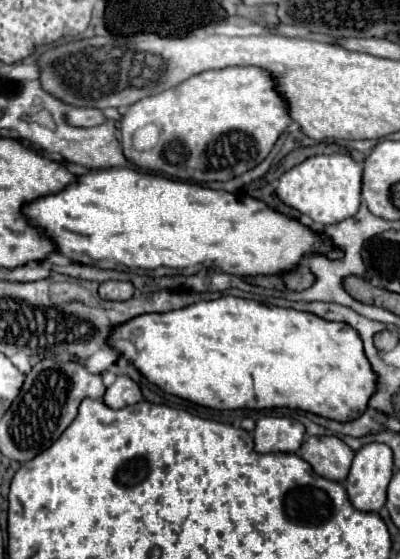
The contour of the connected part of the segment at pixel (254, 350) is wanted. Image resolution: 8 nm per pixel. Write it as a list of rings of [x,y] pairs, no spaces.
[[[224,295],[224,297],[212,299],[212,301],[198,301],[188,307],[166,311],[166,313],[144,313],[144,315],[132,317],[130,321],[114,327],[114,331],[108,337],[108,345],[112,349],[120,351],[120,355],[126,361],[130,361],[152,385],[160,387],[166,393],[178,395],[182,399],[188,399],[192,403],[212,407],[212,409],[290,407],[290,409],[304,409],[304,411],[334,419],[334,421],[352,421],[352,419],[360,417],[360,413],[368,405],[370,393],[374,393],[374,373],[370,373],[370,363],[366,361],[364,349],[362,349],[362,339],[358,337],[358,333],[354,333],[354,329],[350,329],[350,325],[326,321],[322,317],[314,317],[312,313],[304,313],[304,311],[296,311],[296,309],[288,309],[288,307],[276,307],[276,305],[264,305],[254,299],[242,299],[242,297],[232,297],[232,295]]]

